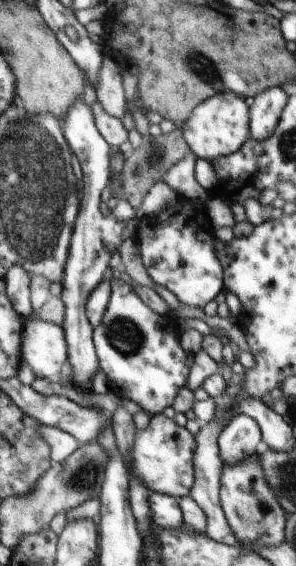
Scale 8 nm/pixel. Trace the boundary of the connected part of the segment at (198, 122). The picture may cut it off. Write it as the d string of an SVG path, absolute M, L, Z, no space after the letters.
M218 92L200 102L181 129L190 151L196 155L196 158L212 161L234 153L250 137L249 100L240 97L239 92Z

